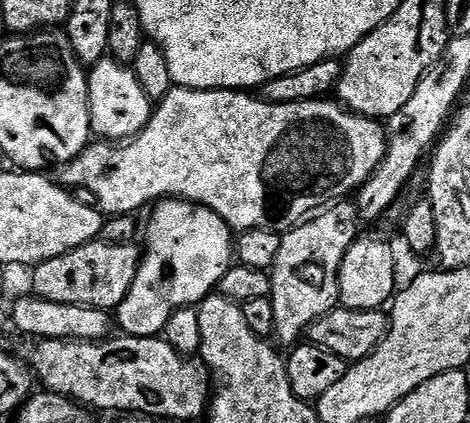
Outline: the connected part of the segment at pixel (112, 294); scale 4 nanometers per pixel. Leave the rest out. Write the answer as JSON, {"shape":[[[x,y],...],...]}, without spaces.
{"shape":[[[99,239],[88,241],[66,255],[58,255],[35,266],[31,270],[31,292],[50,303],[115,311],[126,299],[140,270],[142,253],[136,248],[135,244],[111,245]]]}

